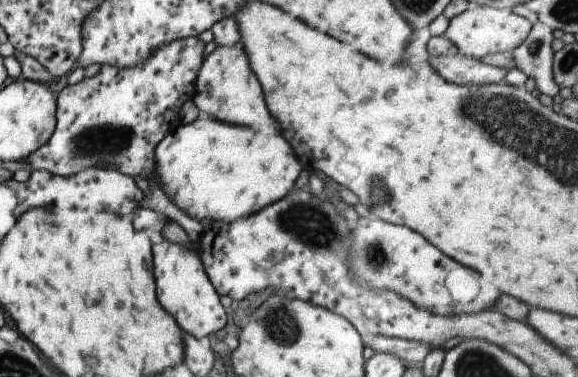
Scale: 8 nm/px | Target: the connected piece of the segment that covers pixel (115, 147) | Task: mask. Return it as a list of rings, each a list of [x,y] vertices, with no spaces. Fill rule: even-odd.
[[[197,36],[182,38],[157,48],[143,64],[135,68],[102,66],[92,78],[85,77],[77,84],[66,85],[57,97],[57,122],[49,142],[37,148],[21,162],[29,165],[31,173],[34,170],[42,170],[55,176],[75,176],[81,170],[92,166],[111,167],[123,174],[152,181],[163,190],[155,174],[155,147],[173,126],[178,125],[177,110],[194,97],[196,78],[205,58],[206,45]]]

